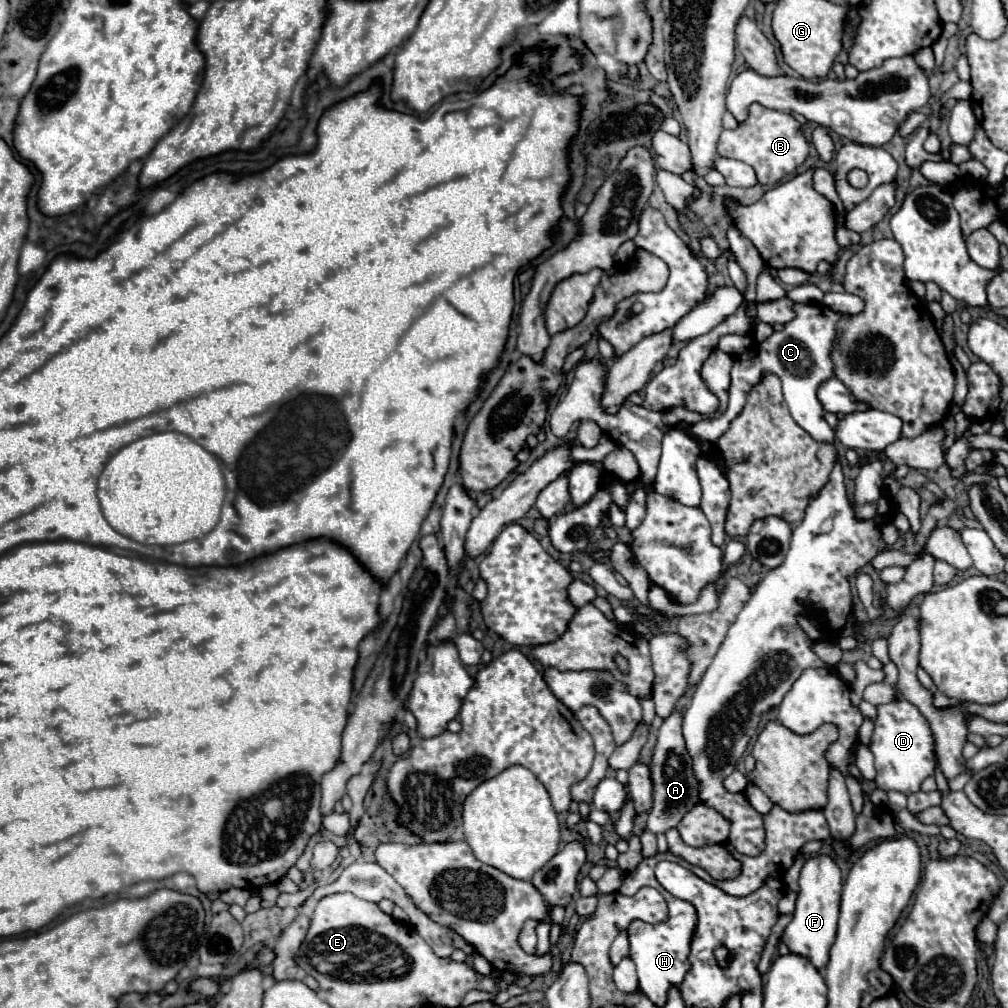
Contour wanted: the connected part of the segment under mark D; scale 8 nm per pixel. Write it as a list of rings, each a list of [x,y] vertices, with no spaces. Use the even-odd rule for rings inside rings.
[[[896,698],[894,702],[880,704],[878,716],[874,720],[874,734],[870,738],[868,748],[874,754],[876,766],[876,786],[884,792],[896,790],[902,794],[914,794],[920,790],[924,778],[934,774],[934,736],[928,726],[928,720],[920,714],[920,710],[908,700]]]

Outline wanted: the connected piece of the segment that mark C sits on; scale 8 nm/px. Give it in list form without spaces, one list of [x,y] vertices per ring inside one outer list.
[[[794,304],[794,318],[784,324],[784,330],[772,332],[764,342],[754,344],[748,352],[734,358],[730,372],[730,402],[728,410],[716,420],[702,420],[694,424],[694,434],[704,440],[718,440],[730,426],[730,422],[740,414],[746,404],[746,396],[752,386],[758,382],[762,372],[774,372],[782,380],[784,400],[790,408],[792,418],[818,442],[834,442],[834,430],[824,420],[824,408],[818,402],[816,390],[818,386],[834,376],[834,364],[830,360],[830,348],[836,334],[836,322],[840,314],[830,310],[828,306],[818,304]]]

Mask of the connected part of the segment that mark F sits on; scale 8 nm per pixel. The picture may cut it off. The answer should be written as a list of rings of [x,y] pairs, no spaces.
[[[828,854],[812,856],[804,862],[798,884],[800,884],[800,890],[796,898],[796,910],[792,914],[792,922],[786,926],[782,934],[782,942],[790,948],[790,952],[808,956],[812,964],[818,970],[822,970],[828,964],[828,952],[836,938],[838,906],[840,906],[840,892],[842,892],[840,868]]]

